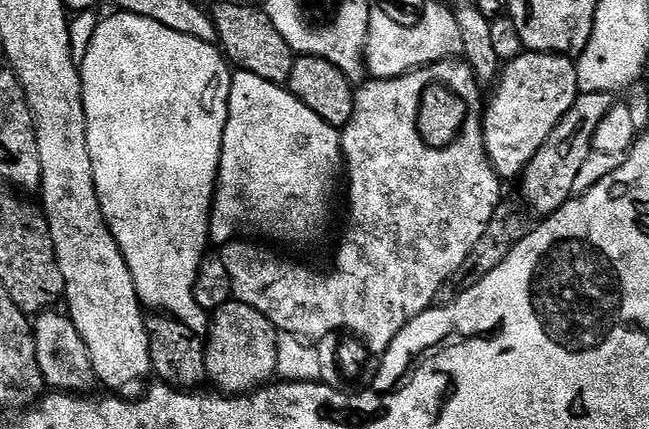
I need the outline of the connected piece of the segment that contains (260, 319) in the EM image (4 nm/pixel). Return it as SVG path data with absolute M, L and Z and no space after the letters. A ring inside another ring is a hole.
M234 298L223 304L217 312L211 313L206 333L204 357L208 380L216 383L221 393L243 394L263 388L276 376L278 332L266 317Z

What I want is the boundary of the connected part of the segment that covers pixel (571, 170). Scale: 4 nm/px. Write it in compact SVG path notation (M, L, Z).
M586 90L579 94L573 106L563 115L558 126L551 131L550 137L546 138L546 142L521 173L522 194L527 202L525 205L538 213L539 217L552 215L573 197L575 176L592 151L594 131L616 103L615 97L606 92L609 91Z

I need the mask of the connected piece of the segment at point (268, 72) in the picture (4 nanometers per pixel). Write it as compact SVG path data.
M220 4L216 9L211 9L210 15L216 24L219 47L239 71L258 74L258 78L266 78L266 82L287 85L292 73L294 53L282 38L282 34L274 30L274 22L270 22L268 13L263 7L251 8L248 4Z

